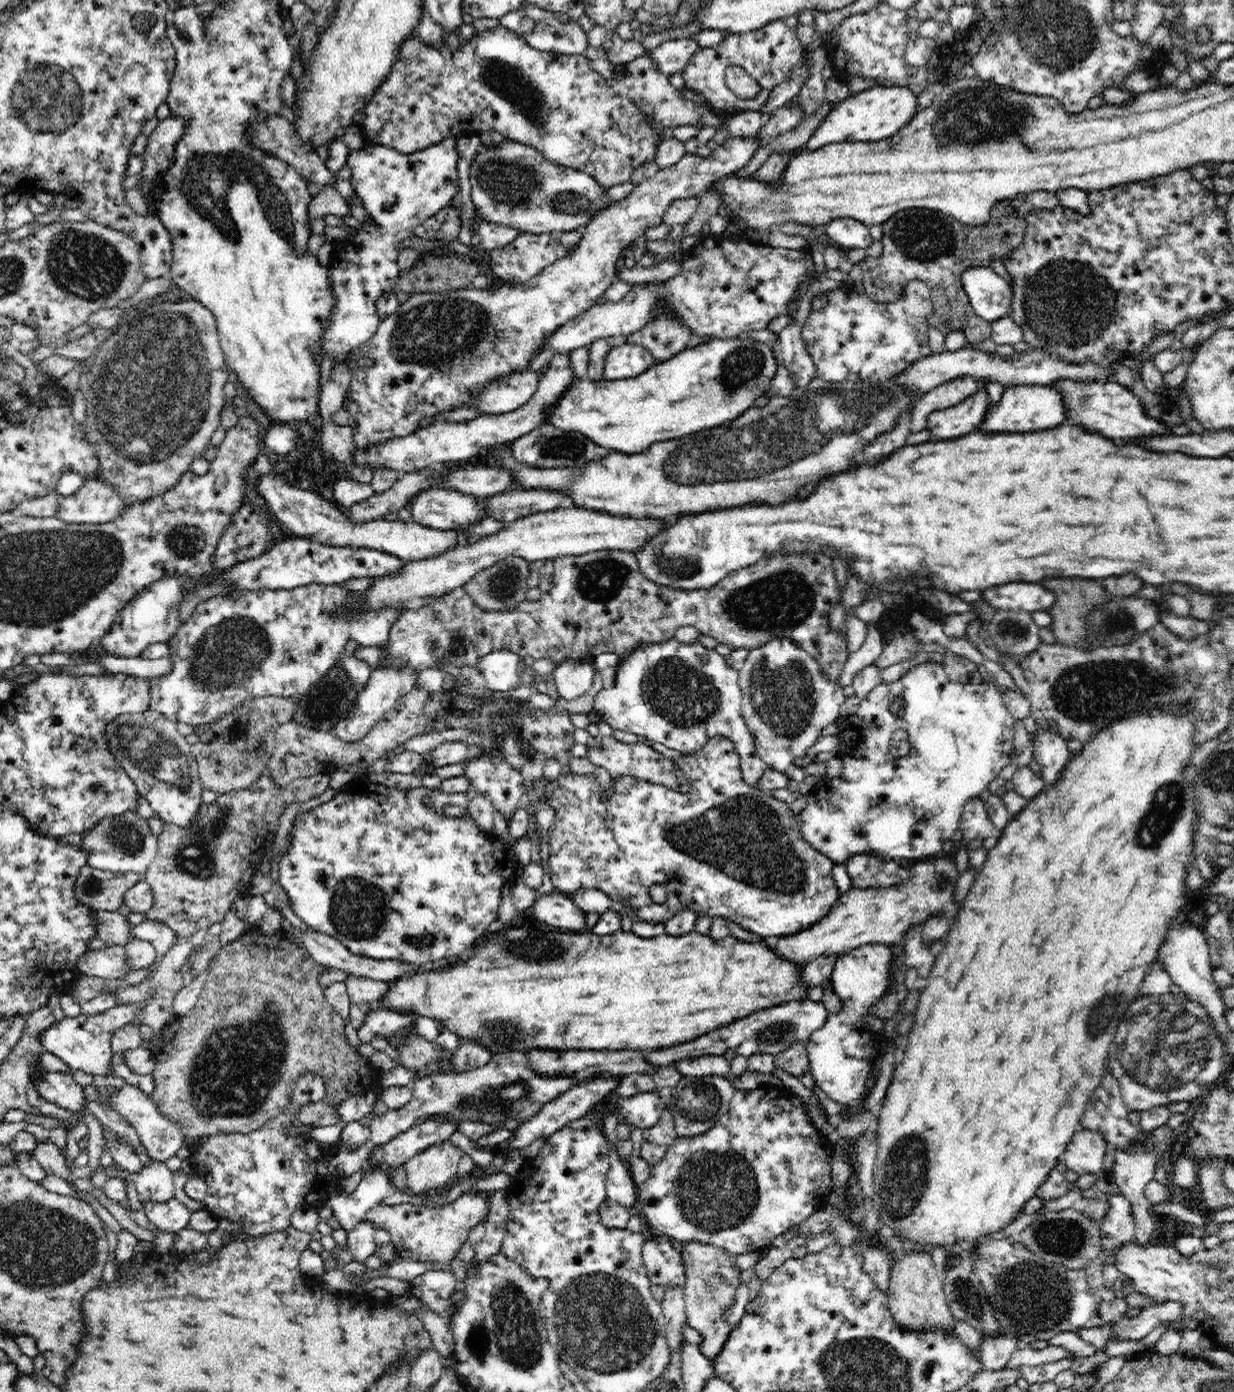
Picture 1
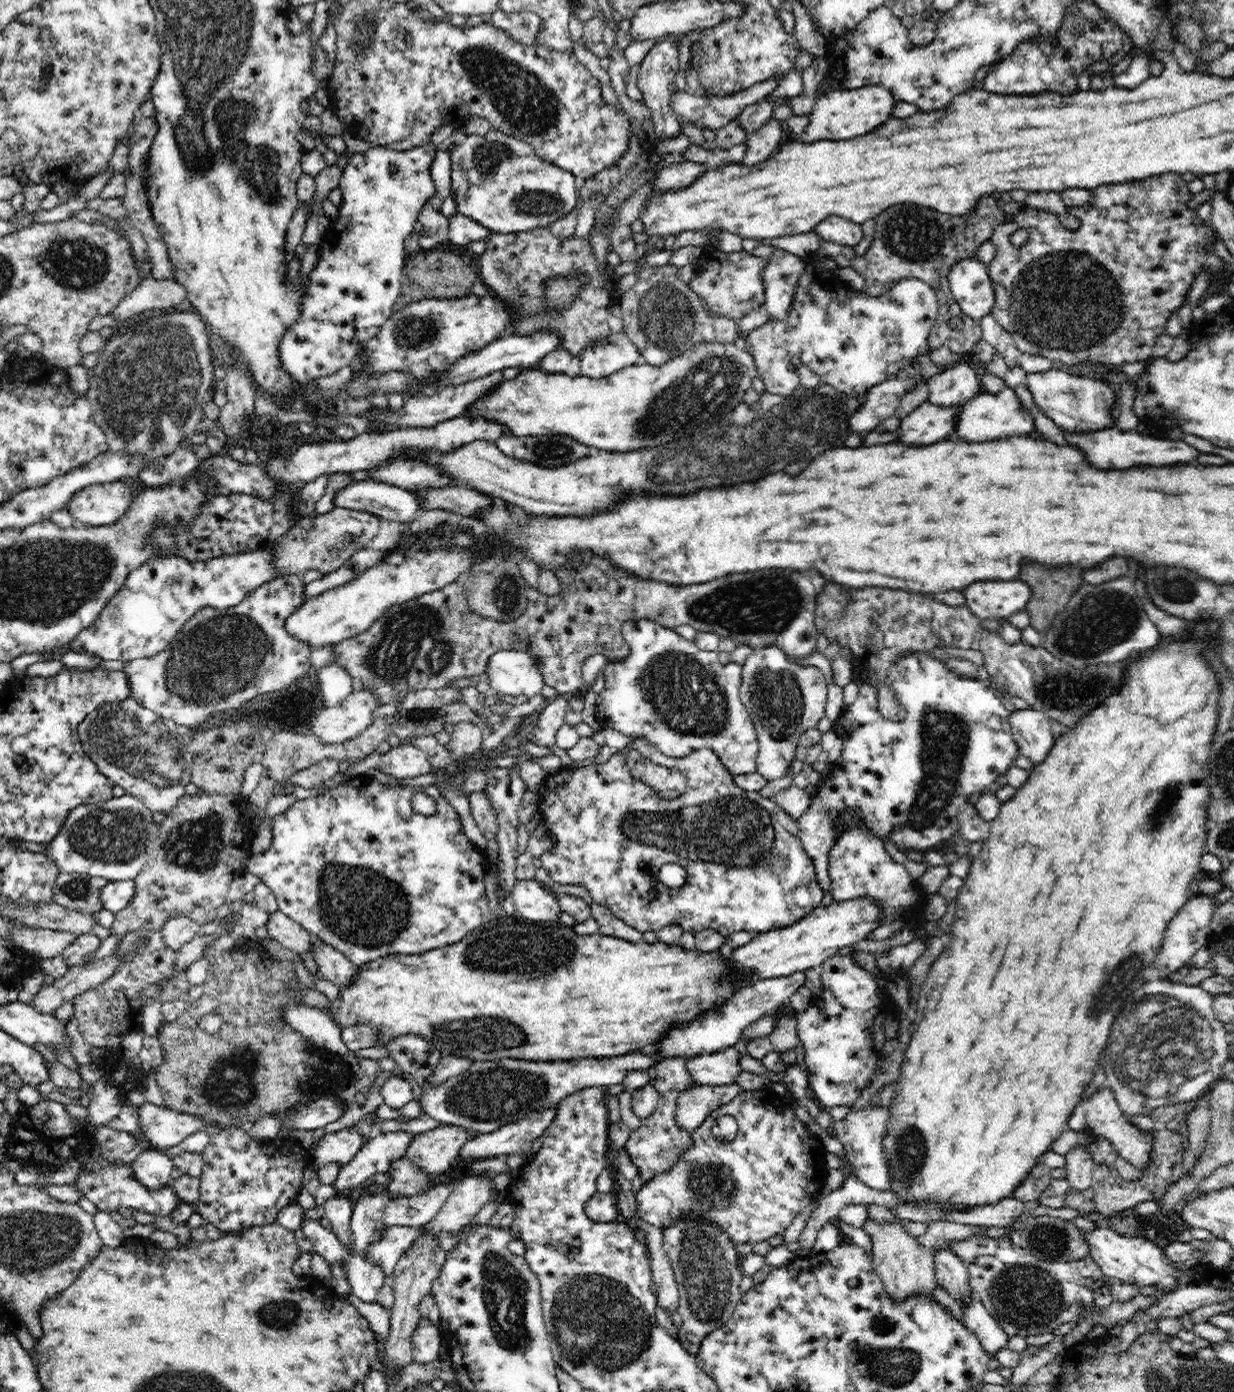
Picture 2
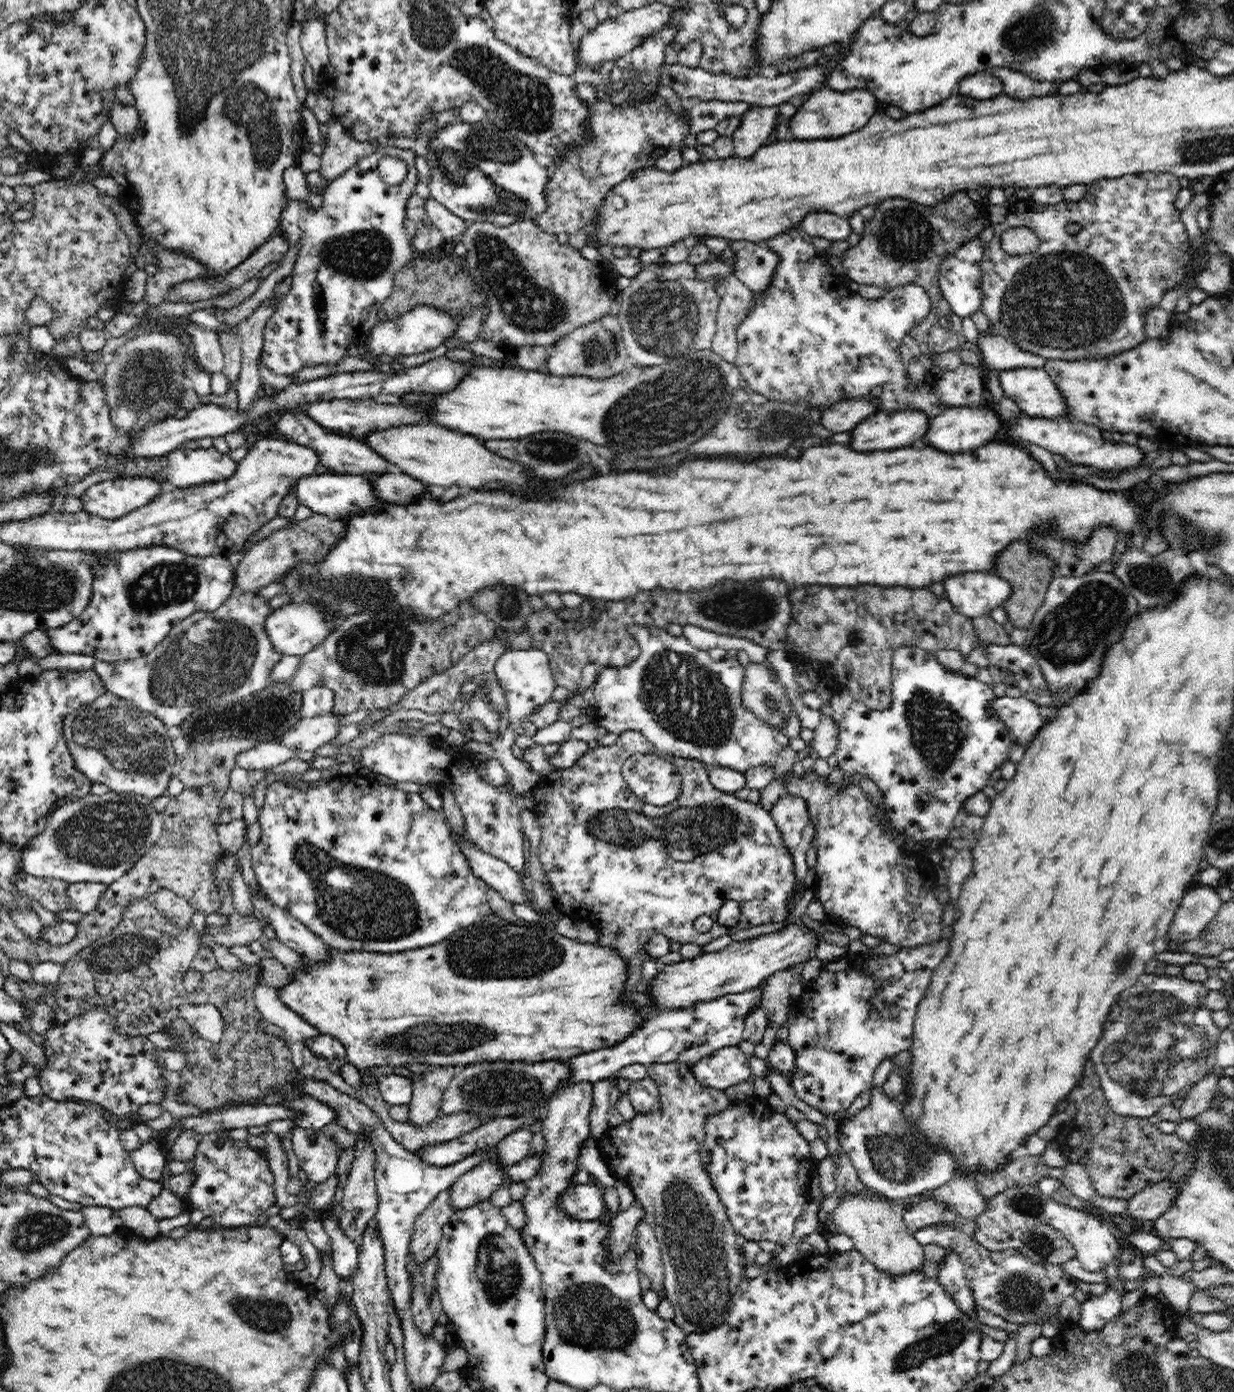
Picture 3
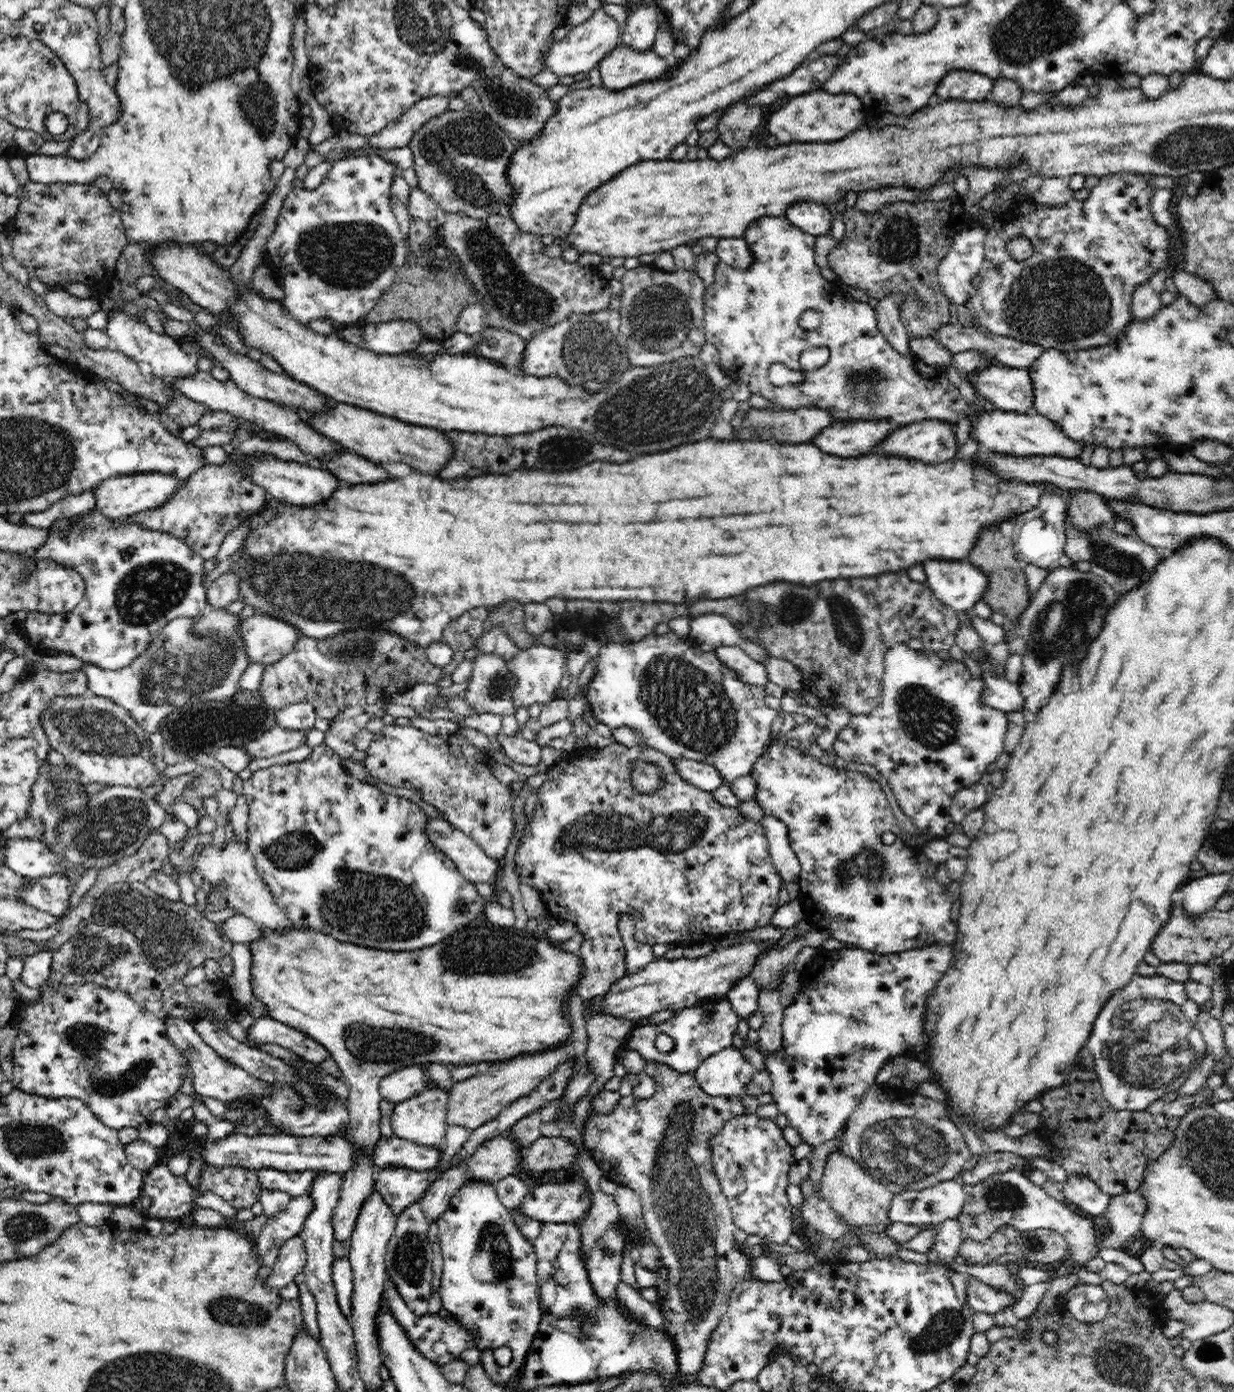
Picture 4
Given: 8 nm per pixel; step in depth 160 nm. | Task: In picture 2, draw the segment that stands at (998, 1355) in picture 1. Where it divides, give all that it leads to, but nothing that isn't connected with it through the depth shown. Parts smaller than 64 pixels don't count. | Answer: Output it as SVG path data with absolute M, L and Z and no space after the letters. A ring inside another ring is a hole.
M978 1296L962 1307L964 1324L974 1333L988 1357L993 1356L1004 1347L1007 1347L1007 1332L998 1324L998 1321L985 1309Z

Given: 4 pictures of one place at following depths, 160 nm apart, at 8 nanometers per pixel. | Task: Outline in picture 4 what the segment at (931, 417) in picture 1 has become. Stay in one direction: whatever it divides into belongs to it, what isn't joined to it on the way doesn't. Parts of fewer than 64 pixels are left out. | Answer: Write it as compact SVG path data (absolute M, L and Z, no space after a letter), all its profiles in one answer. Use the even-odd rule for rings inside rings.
M886 420L836 421L808 442L836 456L860 456L872 453L893 430Z

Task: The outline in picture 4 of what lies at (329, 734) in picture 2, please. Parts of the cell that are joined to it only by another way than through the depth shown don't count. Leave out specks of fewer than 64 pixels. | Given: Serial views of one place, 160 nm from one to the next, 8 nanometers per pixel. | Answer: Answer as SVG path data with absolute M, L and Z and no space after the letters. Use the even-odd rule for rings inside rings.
M278 726L267 730L256 740L248 742L243 749L252 757L270 758L278 756L282 752L294 750L298 746L305 744L305 736L309 730L284 730Z

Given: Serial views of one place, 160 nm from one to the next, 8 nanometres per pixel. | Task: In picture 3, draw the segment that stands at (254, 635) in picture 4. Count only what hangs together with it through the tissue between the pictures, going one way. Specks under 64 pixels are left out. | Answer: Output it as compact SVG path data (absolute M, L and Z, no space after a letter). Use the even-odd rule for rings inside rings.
M298 602L298 604L290 603L275 609L268 616L267 632L275 642L275 648L288 656L303 656L316 648L338 628L336 618L333 614L326 615L325 610L322 612L322 606L312 604L311 602Z

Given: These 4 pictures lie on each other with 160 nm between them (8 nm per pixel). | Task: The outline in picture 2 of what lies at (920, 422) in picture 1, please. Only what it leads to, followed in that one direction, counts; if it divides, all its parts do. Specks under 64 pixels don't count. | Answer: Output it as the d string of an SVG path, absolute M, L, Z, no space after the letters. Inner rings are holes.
M954 364L929 380L927 402L944 407L965 405L984 391L979 379L969 364Z

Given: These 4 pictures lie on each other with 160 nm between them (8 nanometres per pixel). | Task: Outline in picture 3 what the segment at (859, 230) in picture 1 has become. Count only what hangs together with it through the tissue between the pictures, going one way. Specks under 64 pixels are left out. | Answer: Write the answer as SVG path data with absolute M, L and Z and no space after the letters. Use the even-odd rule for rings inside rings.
M812 212L808 215L798 228L807 232L811 237L826 238L832 242L846 240L852 228L847 218L840 217L828 212Z

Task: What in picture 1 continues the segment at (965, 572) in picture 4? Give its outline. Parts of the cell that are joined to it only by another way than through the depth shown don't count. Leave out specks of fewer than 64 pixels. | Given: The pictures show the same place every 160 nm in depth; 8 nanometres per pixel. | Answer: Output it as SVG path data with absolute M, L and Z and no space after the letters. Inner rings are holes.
M1040 583L1003 584L1000 587L984 589L981 600L985 600L996 611L1018 610L1026 612L1046 611L1056 602L1053 592L1046 590Z

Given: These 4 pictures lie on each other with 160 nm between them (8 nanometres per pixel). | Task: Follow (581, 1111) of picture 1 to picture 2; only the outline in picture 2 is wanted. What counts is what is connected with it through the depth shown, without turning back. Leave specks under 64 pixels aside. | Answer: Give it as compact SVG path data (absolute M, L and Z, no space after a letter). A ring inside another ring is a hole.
M556 1105L533 1113L524 1120L506 1124L494 1132L479 1133L464 1144L463 1150L458 1152L458 1159L473 1163L498 1155L530 1155L529 1146L552 1126L554 1118Z

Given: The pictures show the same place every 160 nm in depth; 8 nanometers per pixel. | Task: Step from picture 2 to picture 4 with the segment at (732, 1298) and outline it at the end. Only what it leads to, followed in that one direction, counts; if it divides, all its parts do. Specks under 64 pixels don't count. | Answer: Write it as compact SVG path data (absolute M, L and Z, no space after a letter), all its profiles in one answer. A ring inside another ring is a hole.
M645 1061L643 1071L656 1081L657 1087L655 1088L654 1094L648 1100L636 1100L632 1097L632 1106L626 1106L626 1098L621 1097L618 1106L610 1114L599 1114L593 1109L590 1115L586 1116L584 1126L582 1126L582 1137L584 1137L583 1147L587 1149L589 1157L594 1159L598 1164L604 1178L617 1185L624 1185L632 1189L640 1197L642 1216L644 1217L647 1231L650 1233L652 1243L656 1245L661 1253L659 1266L656 1270L657 1283L654 1287L658 1292L658 1304L661 1306L661 1311L664 1313L665 1318L662 1328L670 1333L671 1336L674 1336L675 1344L678 1344L678 1365L682 1374L696 1375L701 1365L704 1364L705 1344L712 1334L712 1331L718 1326L724 1313L728 1310L730 1293L734 1290L736 1284L741 1280L749 1278L750 1275L749 1264L751 1257L748 1252L741 1251L737 1248L736 1241L734 1241L734 1232L736 1232L737 1226L734 1224L728 1199L721 1189L718 1178L714 1175L709 1152L710 1138L714 1134L720 1133L721 1129L730 1120L733 1120L736 1116L741 1116L745 1108L738 1096L710 1096L700 1088L698 1081L695 1080L695 1077L691 1073L678 1072L676 1069L656 1061Z

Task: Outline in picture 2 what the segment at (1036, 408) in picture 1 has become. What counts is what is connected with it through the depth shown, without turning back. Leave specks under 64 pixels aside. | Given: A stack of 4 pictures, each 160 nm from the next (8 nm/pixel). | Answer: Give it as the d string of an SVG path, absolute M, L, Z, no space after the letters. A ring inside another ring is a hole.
M1004 387L999 393L991 394L982 391L971 398L957 414L956 429L949 438L962 437L966 441L1000 440L1006 436L1028 435L1035 430L1033 417L1028 410L1022 411L1018 389Z

